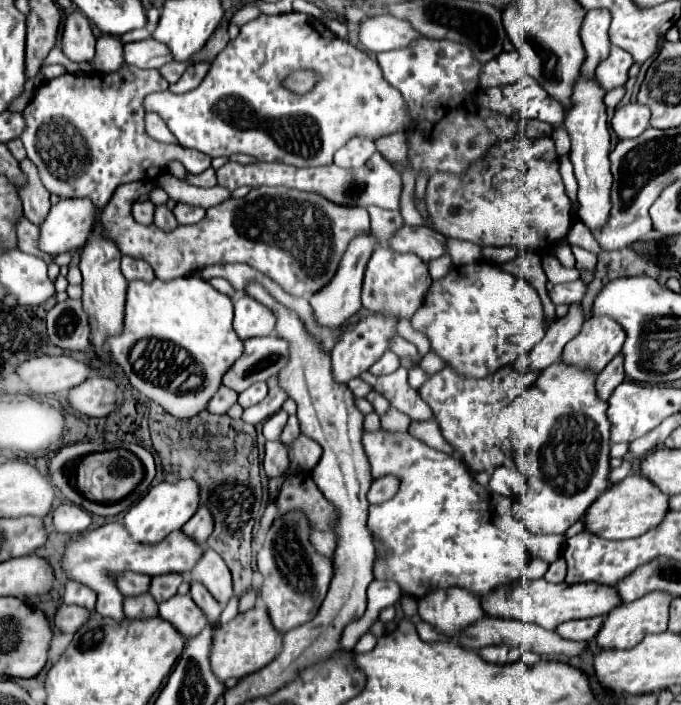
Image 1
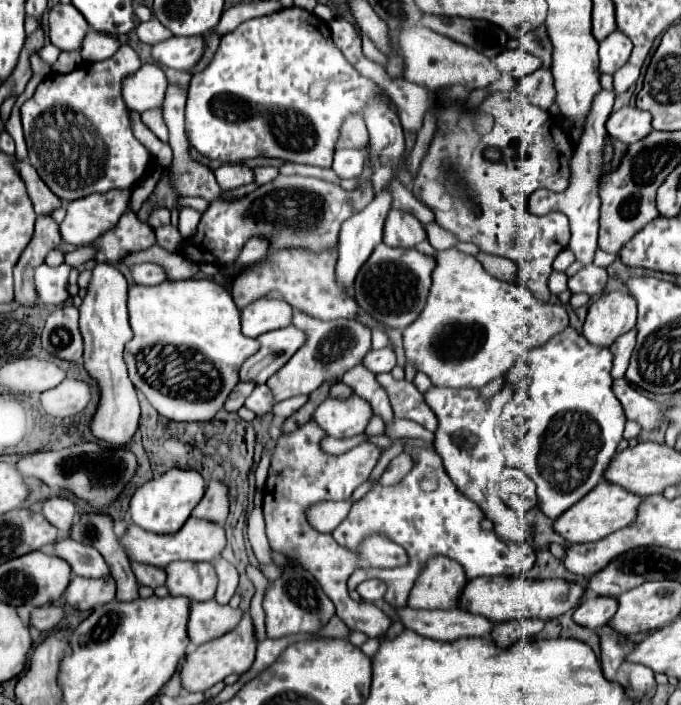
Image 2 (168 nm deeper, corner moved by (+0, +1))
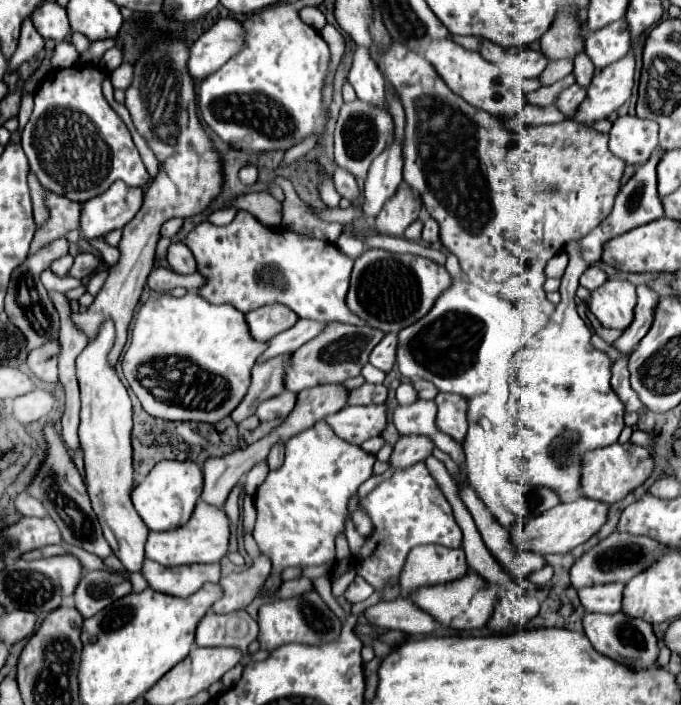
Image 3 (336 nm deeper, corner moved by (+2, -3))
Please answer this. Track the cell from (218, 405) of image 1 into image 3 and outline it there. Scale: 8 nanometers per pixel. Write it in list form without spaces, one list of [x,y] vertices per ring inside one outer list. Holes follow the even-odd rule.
[[[283,355],[283,357],[275,357],[271,361],[265,361],[265,363],[253,367],[253,371],[251,371],[251,387],[249,387],[247,395],[243,397],[243,401],[231,413],[235,423],[239,423],[245,417],[253,415],[255,407],[263,399],[269,399],[269,397],[279,395],[283,391],[283,373],[285,373],[287,359],[289,359],[289,355]]]

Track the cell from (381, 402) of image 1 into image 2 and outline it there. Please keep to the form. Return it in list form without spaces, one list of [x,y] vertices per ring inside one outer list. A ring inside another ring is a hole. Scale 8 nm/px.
[[[395,419],[391,429],[387,429],[387,435],[397,435],[397,437],[417,437],[417,439],[423,439],[427,443],[433,443],[435,435],[427,429],[423,429],[419,423],[413,423],[413,421],[407,421],[407,419]]]

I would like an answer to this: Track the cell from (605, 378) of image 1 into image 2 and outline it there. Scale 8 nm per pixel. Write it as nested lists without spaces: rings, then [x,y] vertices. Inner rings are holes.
[[[633,327],[633,329],[627,331],[627,333],[623,333],[623,335],[619,337],[619,341],[611,343],[611,347],[609,347],[609,349],[613,351],[613,371],[611,371],[611,375],[613,375],[615,379],[623,377],[625,371],[627,371],[629,357],[631,357],[631,351],[633,351],[633,347],[635,347],[635,337],[637,337],[637,327]]]

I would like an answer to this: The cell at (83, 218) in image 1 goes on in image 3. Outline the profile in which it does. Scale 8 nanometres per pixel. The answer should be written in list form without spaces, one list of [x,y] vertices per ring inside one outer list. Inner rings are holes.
[[[123,181],[113,183],[101,197],[93,197],[81,205],[79,233],[83,239],[97,239],[113,229],[123,229],[141,209],[143,191]]]

